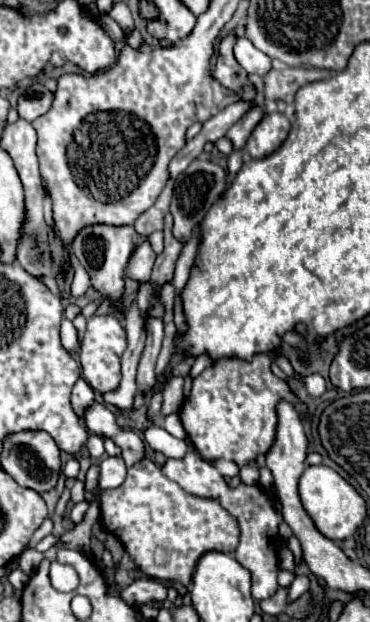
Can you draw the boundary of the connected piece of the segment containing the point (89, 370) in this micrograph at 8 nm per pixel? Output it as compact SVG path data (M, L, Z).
M94 315L88 319L86 335L80 345L80 363L82 363L82 373L88 385L98 391L106 393L110 389L118 387L120 381L120 355L126 349L126 333L120 321L114 315Z

